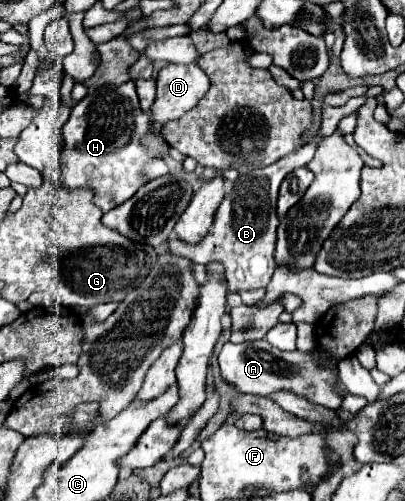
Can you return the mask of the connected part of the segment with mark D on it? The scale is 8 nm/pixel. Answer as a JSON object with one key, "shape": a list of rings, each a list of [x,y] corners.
{"shape":[[[165,65],[157,75],[157,99],[151,107],[157,125],[181,117],[195,107],[209,89],[207,73],[197,65]]]}

